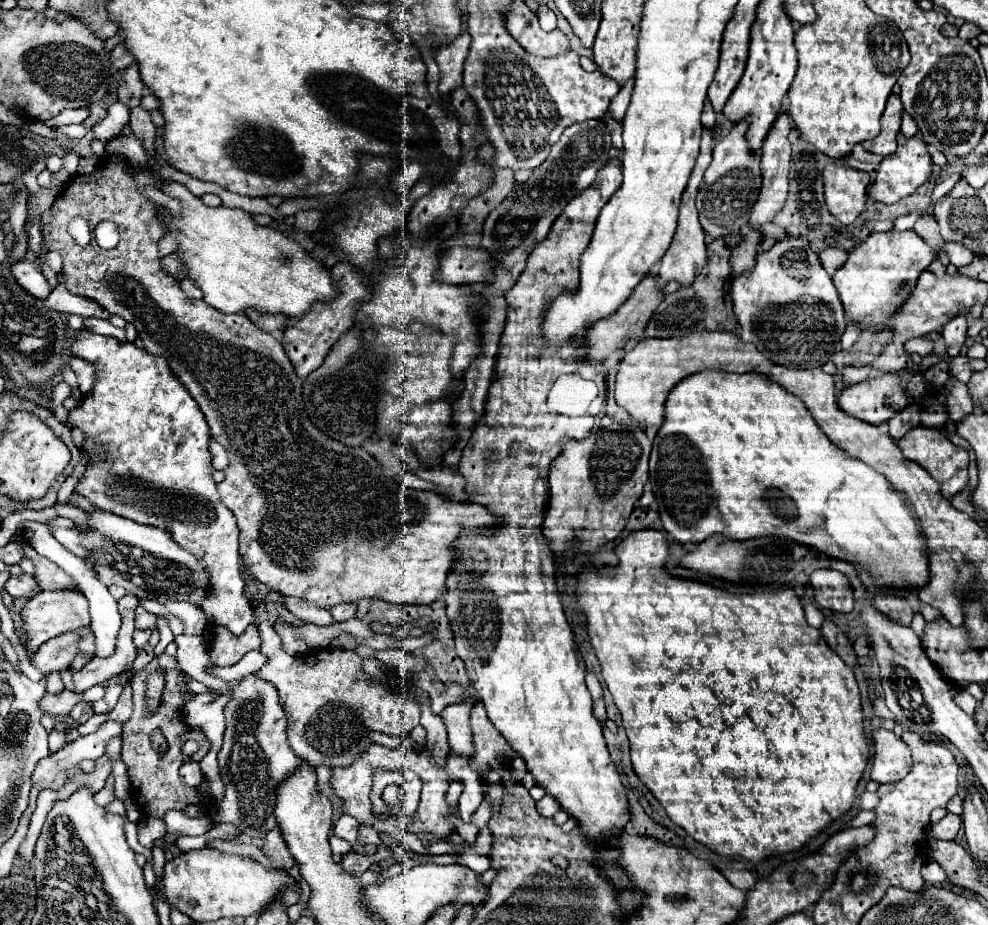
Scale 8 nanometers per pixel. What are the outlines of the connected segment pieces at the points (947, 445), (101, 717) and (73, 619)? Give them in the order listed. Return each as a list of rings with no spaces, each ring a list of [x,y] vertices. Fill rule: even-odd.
[[[913,427],[905,437],[901,437],[897,441],[901,453],[905,455],[905,459],[911,459],[913,463],[921,465],[923,469],[929,471],[929,475],[939,481],[941,485],[941,493],[945,499],[951,499],[951,495],[959,493],[965,483],[967,483],[967,465],[969,465],[969,455],[965,449],[953,445],[945,433],[941,429],[929,429],[929,427]]]
[[[95,714],[86,723],[78,726],[77,731],[81,736],[95,732],[105,721],[109,719],[107,714]]]
[[[41,591],[27,601],[27,605],[23,607],[23,613],[21,613],[21,621],[23,621],[21,645],[25,647],[27,655],[31,657],[33,653],[37,653],[37,649],[43,645],[43,641],[49,641],[51,637],[57,637],[65,631],[73,631],[73,629],[81,629],[81,627],[89,625],[89,605],[87,605],[87,599],[83,593]]]

